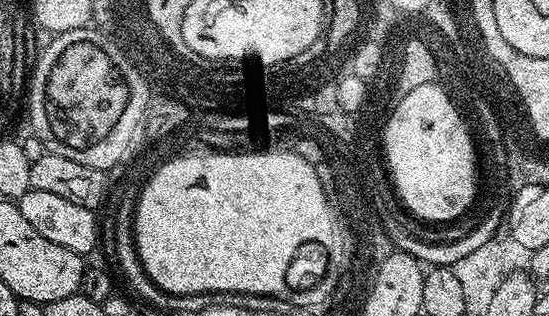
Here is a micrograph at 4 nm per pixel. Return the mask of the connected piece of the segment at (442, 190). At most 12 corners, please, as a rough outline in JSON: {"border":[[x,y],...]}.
{"border":[[430,86],[391,111],[380,145],[415,218],[470,200],[469,140]]}

